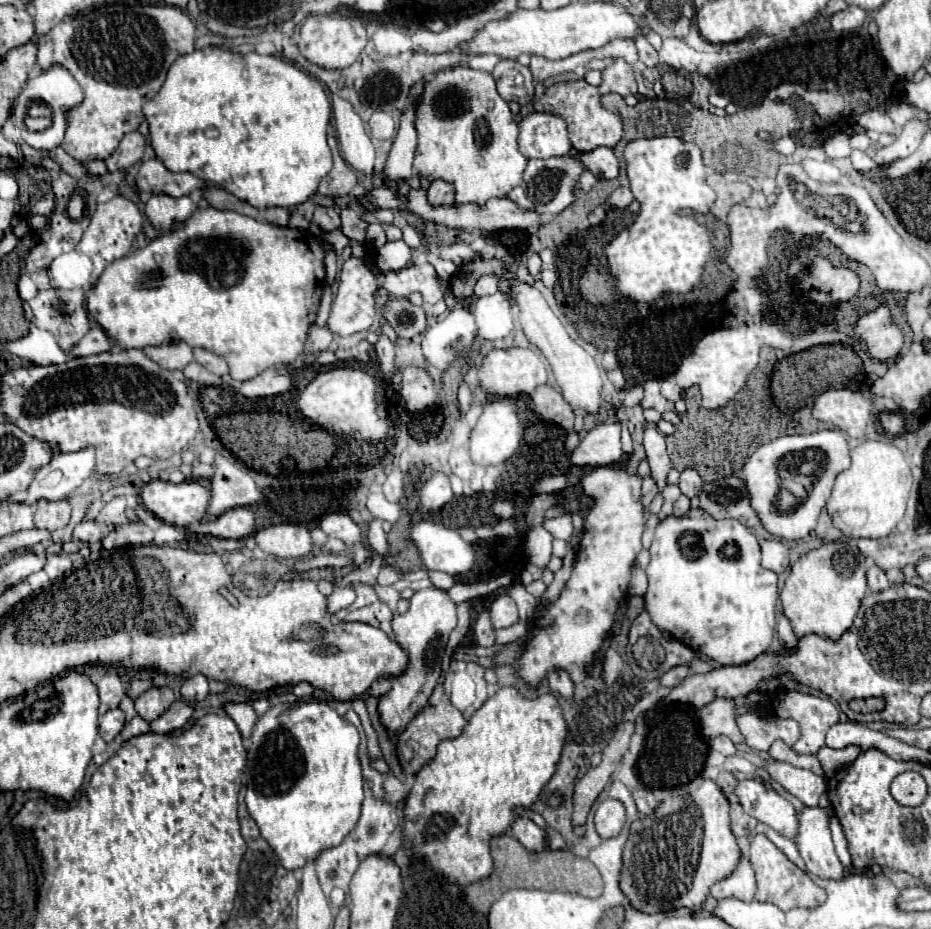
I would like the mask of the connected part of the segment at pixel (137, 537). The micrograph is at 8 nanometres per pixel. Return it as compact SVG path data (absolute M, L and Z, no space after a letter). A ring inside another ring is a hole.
M130 522L124 526L116 526L112 528L112 532L108 532L108 536L104 538L102 546L106 550L110 548L120 548L126 544L152 544L154 540L154 530L150 526L146 526L144 522Z

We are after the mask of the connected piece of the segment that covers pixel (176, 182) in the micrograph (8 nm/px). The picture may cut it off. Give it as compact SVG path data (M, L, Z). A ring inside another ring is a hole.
M146 160L142 162L136 180L134 180L138 192L150 192L150 194L168 194L172 198L180 198L190 194L194 188L204 188L206 184L192 176L190 172L170 172L164 168L160 160Z

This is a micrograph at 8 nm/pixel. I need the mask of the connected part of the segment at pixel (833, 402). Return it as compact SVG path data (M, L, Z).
M848 388L824 392L812 410L812 416L822 422L832 422L836 428L844 430L852 440L864 436L872 404L860 394Z

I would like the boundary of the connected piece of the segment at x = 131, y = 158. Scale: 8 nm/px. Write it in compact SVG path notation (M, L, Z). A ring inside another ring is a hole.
M128 132L124 134L124 138L120 140L120 146L116 148L116 152L112 152L106 158L106 166L110 172L116 170L126 170L130 168L134 162L138 162L144 154L144 136L140 132Z

